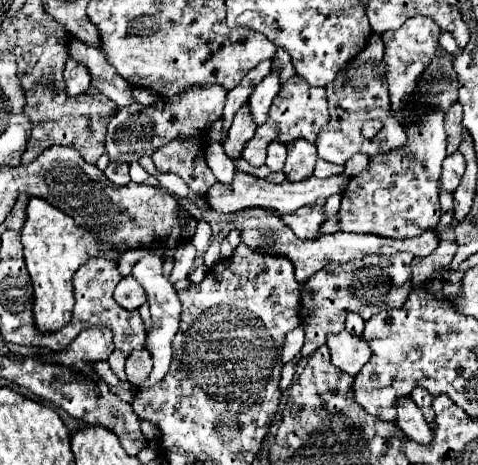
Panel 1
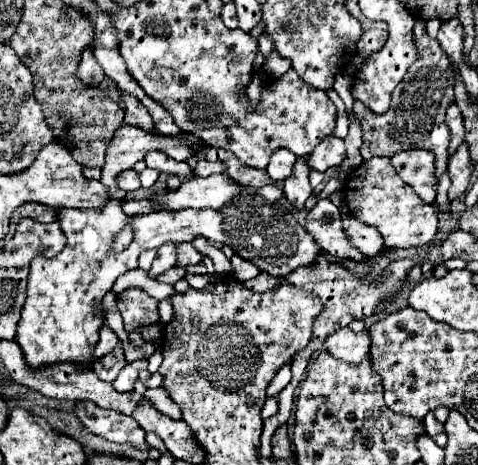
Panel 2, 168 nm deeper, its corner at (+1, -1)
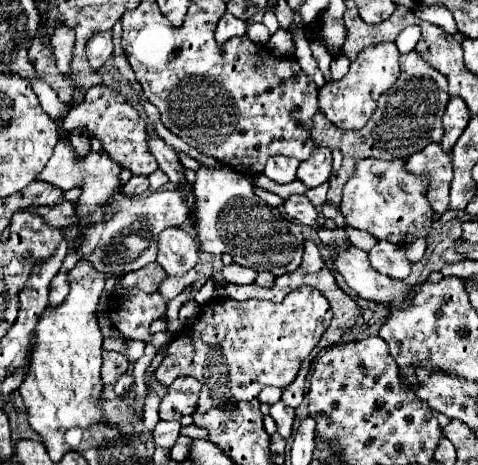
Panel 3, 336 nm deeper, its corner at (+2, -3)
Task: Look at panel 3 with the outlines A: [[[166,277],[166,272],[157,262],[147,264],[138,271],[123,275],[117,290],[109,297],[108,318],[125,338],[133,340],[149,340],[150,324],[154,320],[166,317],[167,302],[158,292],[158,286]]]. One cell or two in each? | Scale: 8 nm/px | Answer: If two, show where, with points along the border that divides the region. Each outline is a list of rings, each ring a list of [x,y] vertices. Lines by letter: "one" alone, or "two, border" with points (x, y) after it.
A: one

